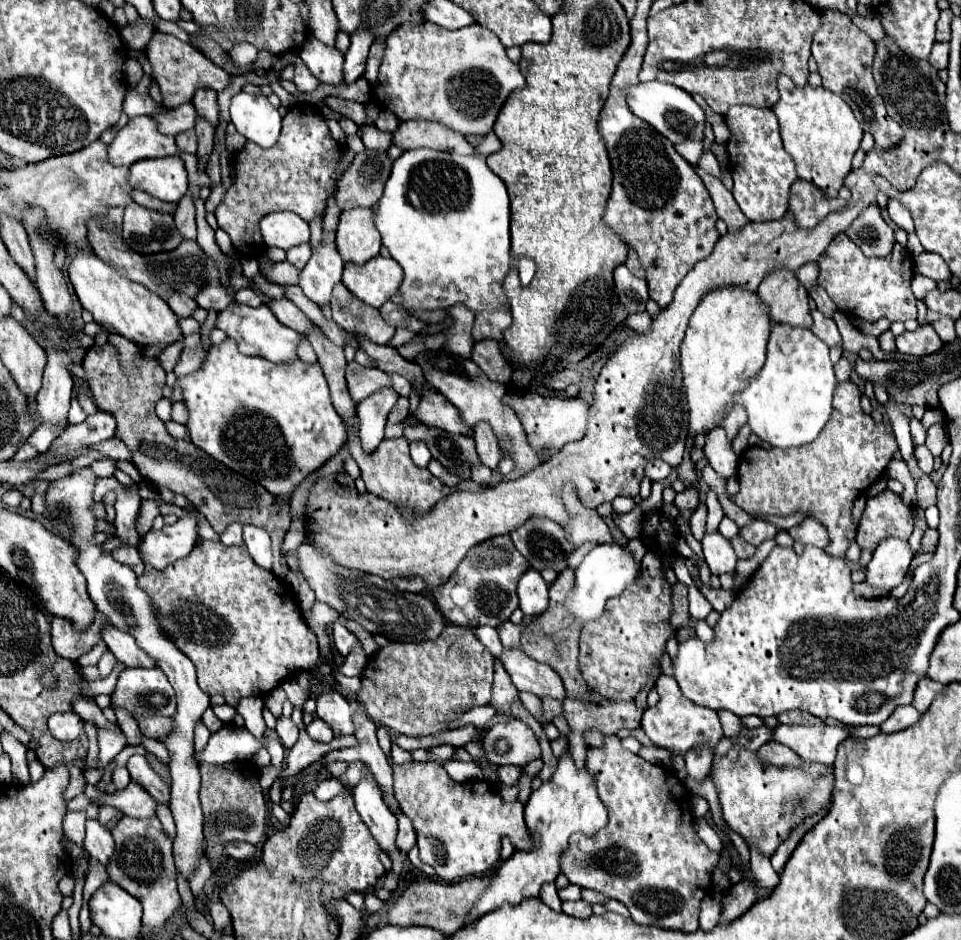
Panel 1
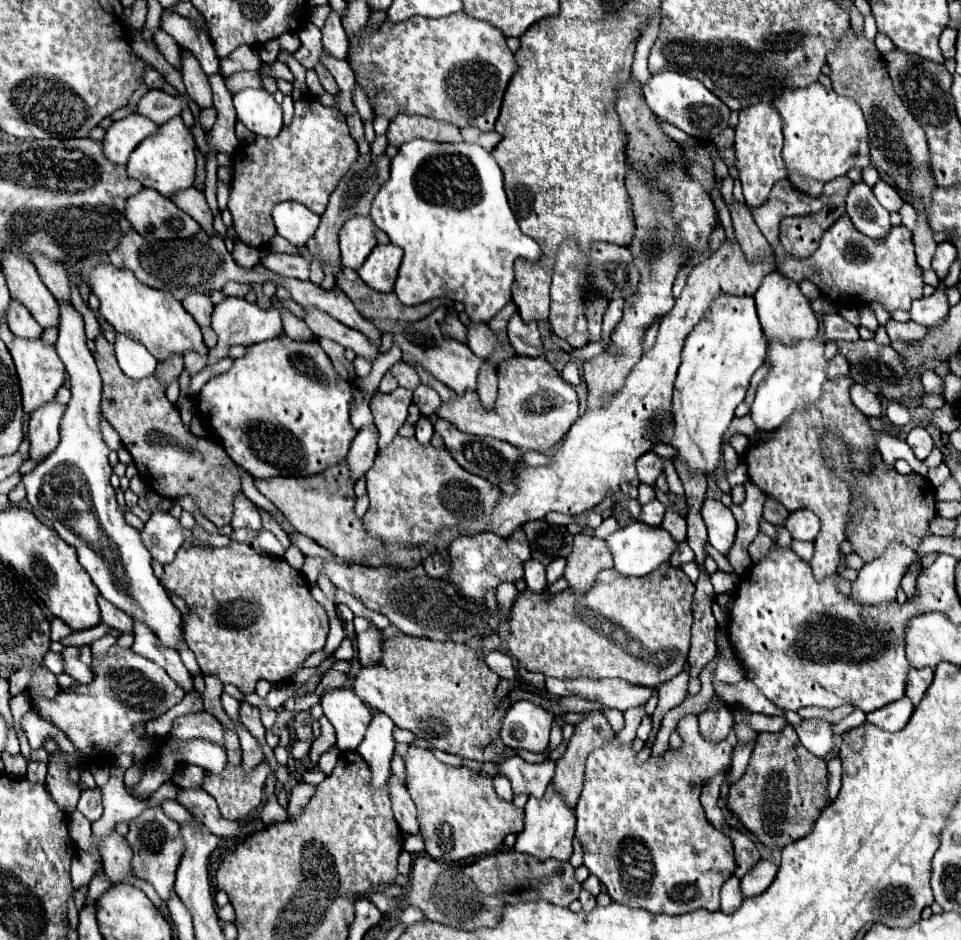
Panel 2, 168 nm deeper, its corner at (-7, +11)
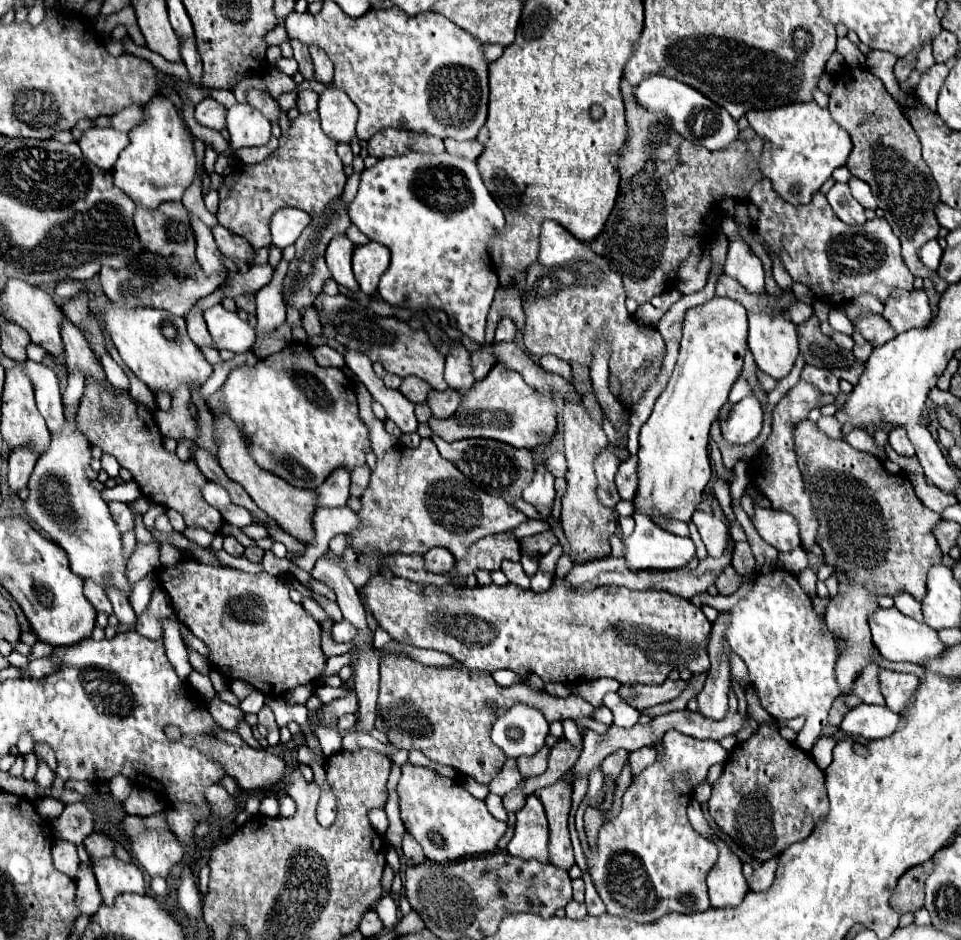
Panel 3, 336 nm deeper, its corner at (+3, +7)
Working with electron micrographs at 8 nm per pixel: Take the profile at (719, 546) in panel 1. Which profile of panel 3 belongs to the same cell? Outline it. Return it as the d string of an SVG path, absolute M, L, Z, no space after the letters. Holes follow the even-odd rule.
M696 510L692 514L692 522L696 524L696 528L702 536L702 542L706 544L708 556L712 556L712 558L722 556L722 552L726 548L726 540L728 540L728 526L722 520L718 520L714 514L708 514L702 510Z

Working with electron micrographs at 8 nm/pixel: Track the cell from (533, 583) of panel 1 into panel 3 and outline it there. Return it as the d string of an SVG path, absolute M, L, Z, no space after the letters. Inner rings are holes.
M502 562L502 572L508 576L508 580L520 588L530 588L530 578L526 576L526 572L522 570L520 562Z

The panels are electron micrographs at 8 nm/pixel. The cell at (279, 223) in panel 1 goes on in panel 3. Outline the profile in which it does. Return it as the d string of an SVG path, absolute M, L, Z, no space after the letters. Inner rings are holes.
M282 208L274 212L270 220L270 232L272 232L272 244L278 248L286 248L298 240L302 230L310 224L310 216L302 210L294 208Z

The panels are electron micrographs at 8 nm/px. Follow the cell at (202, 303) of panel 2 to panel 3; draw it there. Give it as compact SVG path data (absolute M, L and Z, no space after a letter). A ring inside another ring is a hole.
M196 306L188 312L186 324L188 324L188 334L190 334L192 342L196 342L196 346L212 346L210 332L206 328L206 320L204 320L202 312Z

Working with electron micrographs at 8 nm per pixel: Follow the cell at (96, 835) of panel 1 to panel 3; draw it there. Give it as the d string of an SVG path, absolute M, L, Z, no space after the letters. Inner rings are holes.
M104 856L94 860L94 874L106 904L112 904L114 898L122 892L146 894L144 876L132 862L122 862L116 856Z

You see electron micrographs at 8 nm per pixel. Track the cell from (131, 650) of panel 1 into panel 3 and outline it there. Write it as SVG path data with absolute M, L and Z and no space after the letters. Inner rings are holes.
M86 582L84 584L84 596L88 598L88 602L96 608L96 612L104 612L104 614L112 614L112 604L108 600L108 596L96 586L96 584L90 584Z

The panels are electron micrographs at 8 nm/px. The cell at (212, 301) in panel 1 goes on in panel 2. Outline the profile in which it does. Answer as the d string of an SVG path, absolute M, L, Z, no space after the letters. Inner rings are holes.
M228 282L226 286L224 286L224 294L226 296L236 296L236 298L244 298L246 294L248 294L248 290L250 290L250 286L248 284L238 284L238 282Z

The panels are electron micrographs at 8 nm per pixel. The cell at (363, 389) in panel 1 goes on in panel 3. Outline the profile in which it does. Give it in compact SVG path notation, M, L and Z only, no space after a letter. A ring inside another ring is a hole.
M408 376L408 378L402 380L402 386L400 386L398 390L400 390L410 402L418 404L418 402L426 402L426 394L430 392L430 386L428 386L424 380L416 378L416 376Z

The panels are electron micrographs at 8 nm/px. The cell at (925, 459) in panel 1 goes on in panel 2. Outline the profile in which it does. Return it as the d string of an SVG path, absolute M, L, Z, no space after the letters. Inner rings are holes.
M922 426L912 428L912 430L908 432L906 444L912 448L912 452L916 454L918 460L924 460L924 458L930 454L930 450L934 448L934 442L932 442L930 434L928 434L926 428L922 428Z

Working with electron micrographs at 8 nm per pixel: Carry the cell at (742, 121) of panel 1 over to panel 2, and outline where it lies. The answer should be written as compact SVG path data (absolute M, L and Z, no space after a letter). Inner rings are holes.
M754 104L750 108L740 110L740 122L736 126L736 168L740 170L740 182L744 190L746 204L750 208L758 208L768 200L772 184L786 178L786 164L780 156L782 152L782 120L774 106L770 104Z

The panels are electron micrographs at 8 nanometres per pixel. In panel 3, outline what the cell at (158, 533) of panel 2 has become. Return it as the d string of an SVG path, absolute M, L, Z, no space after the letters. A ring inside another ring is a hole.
M136 544L130 560L128 560L128 576L130 582L138 582L148 576L152 570L160 566L160 544Z

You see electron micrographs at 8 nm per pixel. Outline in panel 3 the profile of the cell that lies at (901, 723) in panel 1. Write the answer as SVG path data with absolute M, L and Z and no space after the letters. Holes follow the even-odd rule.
M860 704L850 710L842 720L842 730L848 736L862 736L866 740L888 738L904 727L904 718L894 714L888 706Z

